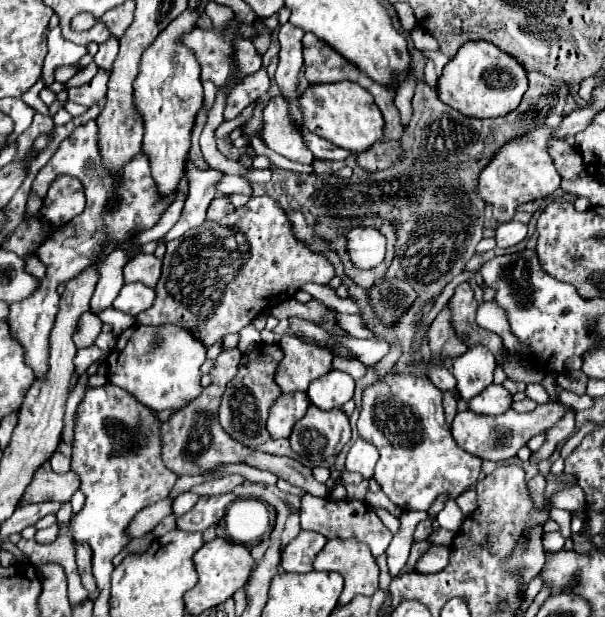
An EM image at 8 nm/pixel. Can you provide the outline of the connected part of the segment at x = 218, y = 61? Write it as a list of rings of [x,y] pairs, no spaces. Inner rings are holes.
[[[232,20],[226,34],[216,34],[214,30],[194,28],[182,36],[182,42],[190,46],[202,66],[202,80],[212,80],[214,84],[222,86],[230,80],[232,62],[228,54],[232,52],[232,32],[236,22]]]

